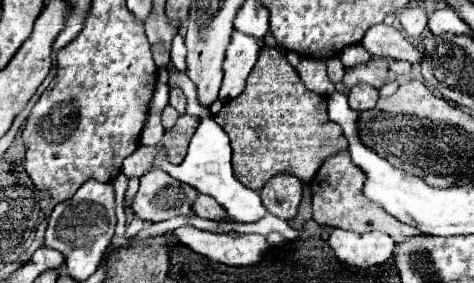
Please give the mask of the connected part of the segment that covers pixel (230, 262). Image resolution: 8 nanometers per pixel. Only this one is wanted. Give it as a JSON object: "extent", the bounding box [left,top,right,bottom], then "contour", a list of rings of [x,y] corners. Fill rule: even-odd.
{"extent":[174,226,268,266],"contour":[[[180,226],[174,230],[174,236],[190,250],[226,266],[256,264],[268,250],[266,238],[258,234],[246,234],[238,238],[232,234],[212,234],[192,226]]]}

